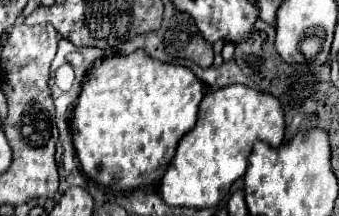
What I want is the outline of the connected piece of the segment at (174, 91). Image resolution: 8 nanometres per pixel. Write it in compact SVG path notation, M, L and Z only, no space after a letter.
M142 49L130 55L112 55L104 59L98 67L90 69L74 109L72 141L82 171L90 179L118 191L130 191L158 183L170 159L174 157L180 137L194 127L202 97L202 83L188 67L156 61Z

